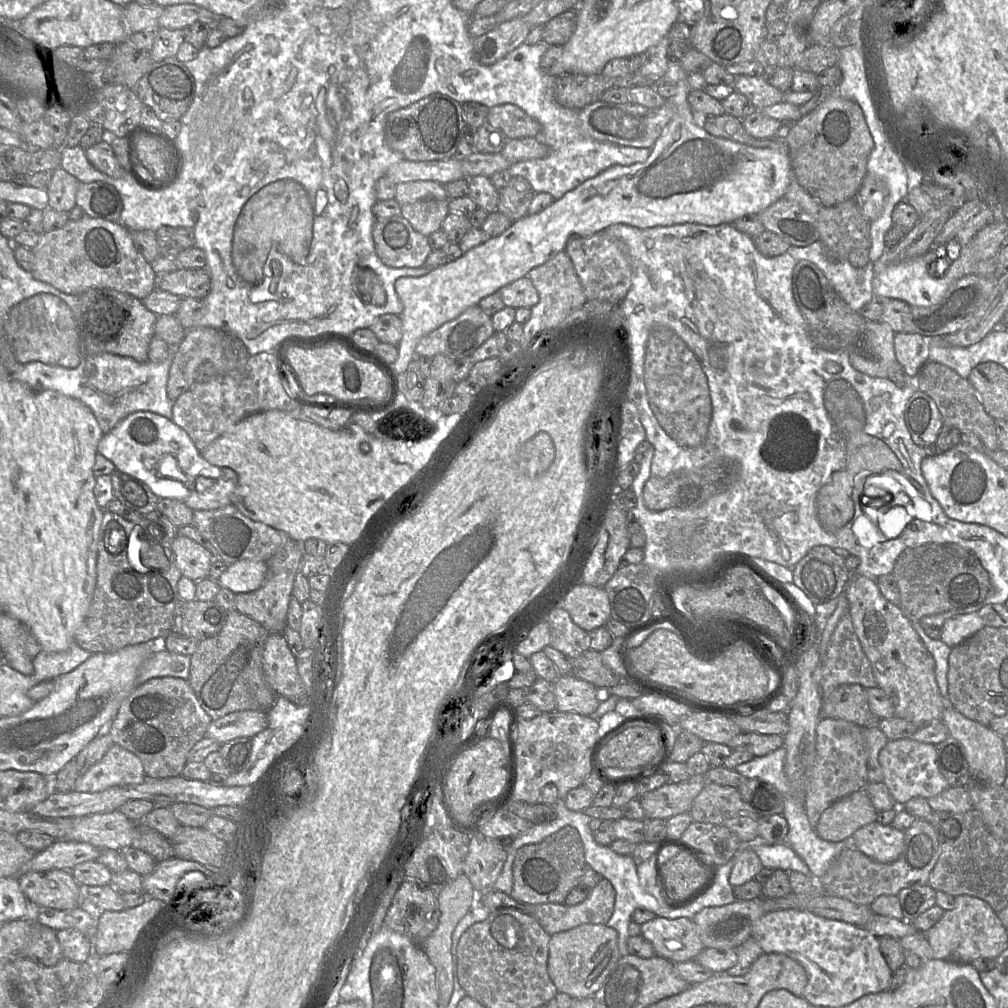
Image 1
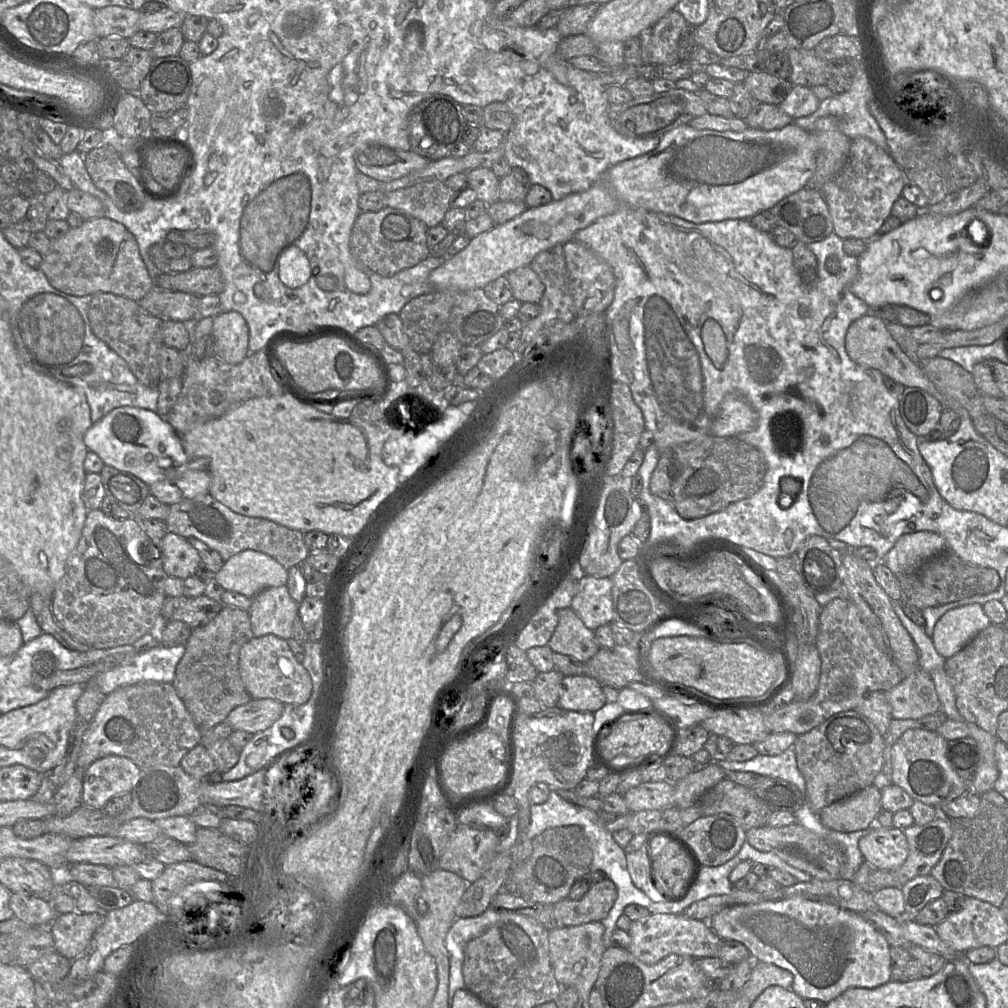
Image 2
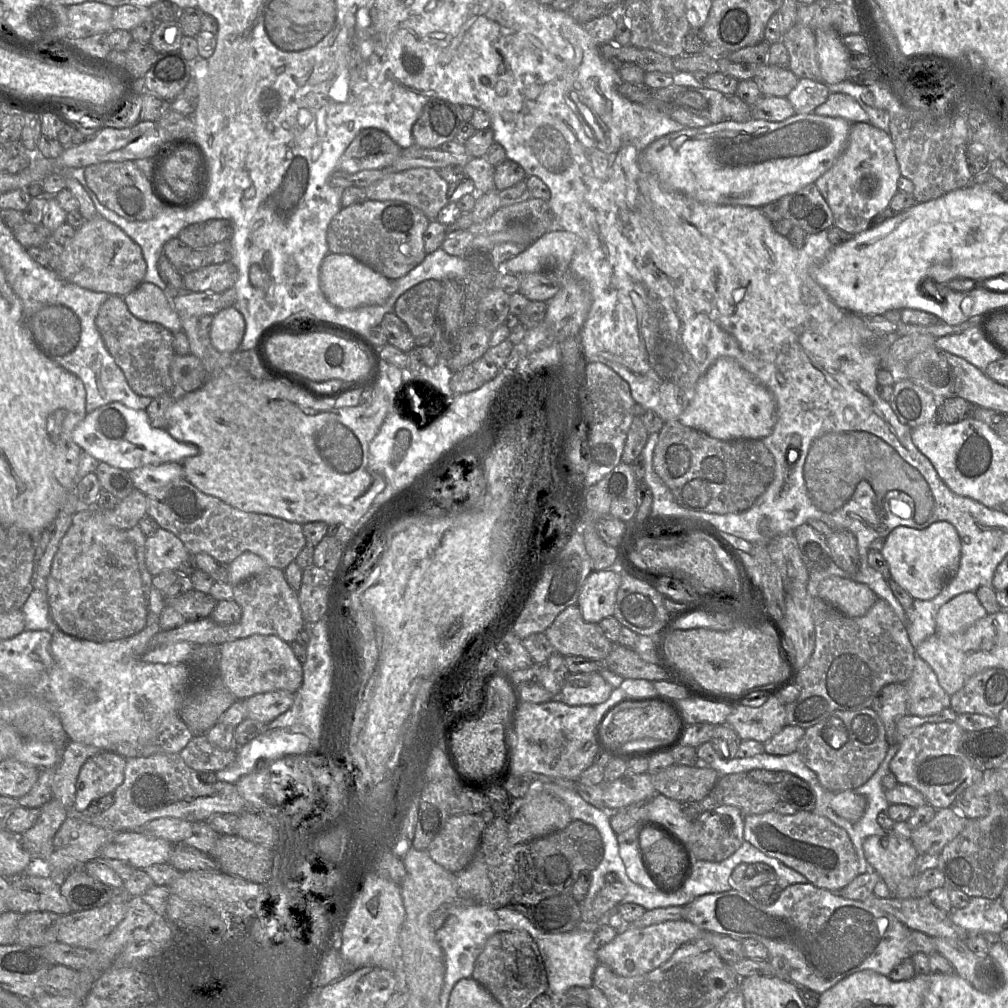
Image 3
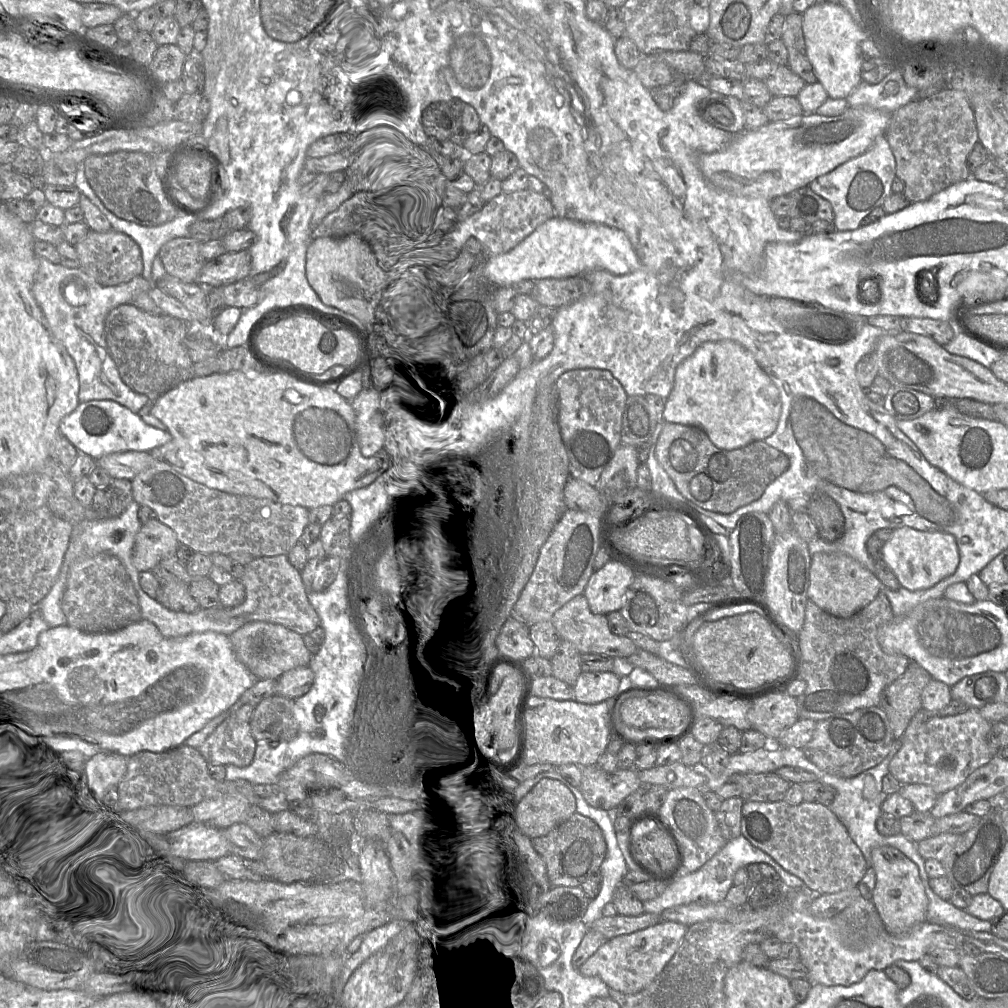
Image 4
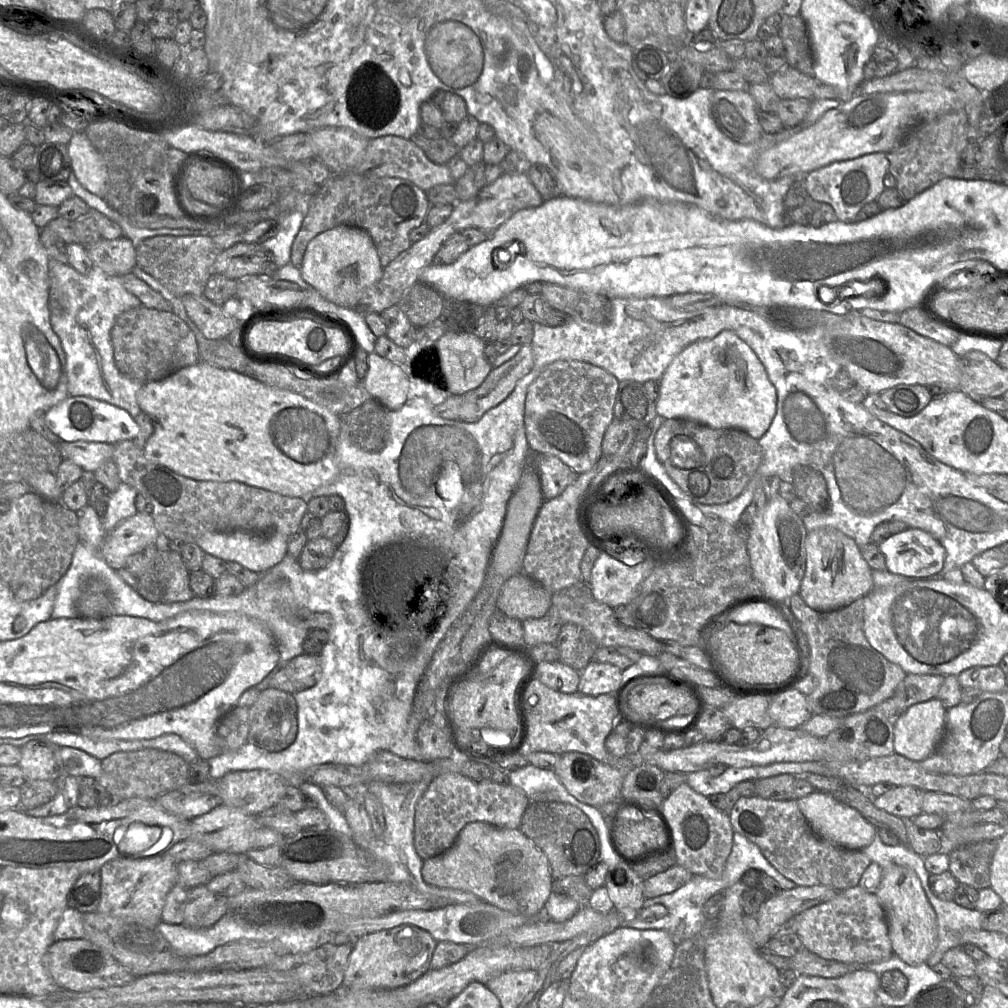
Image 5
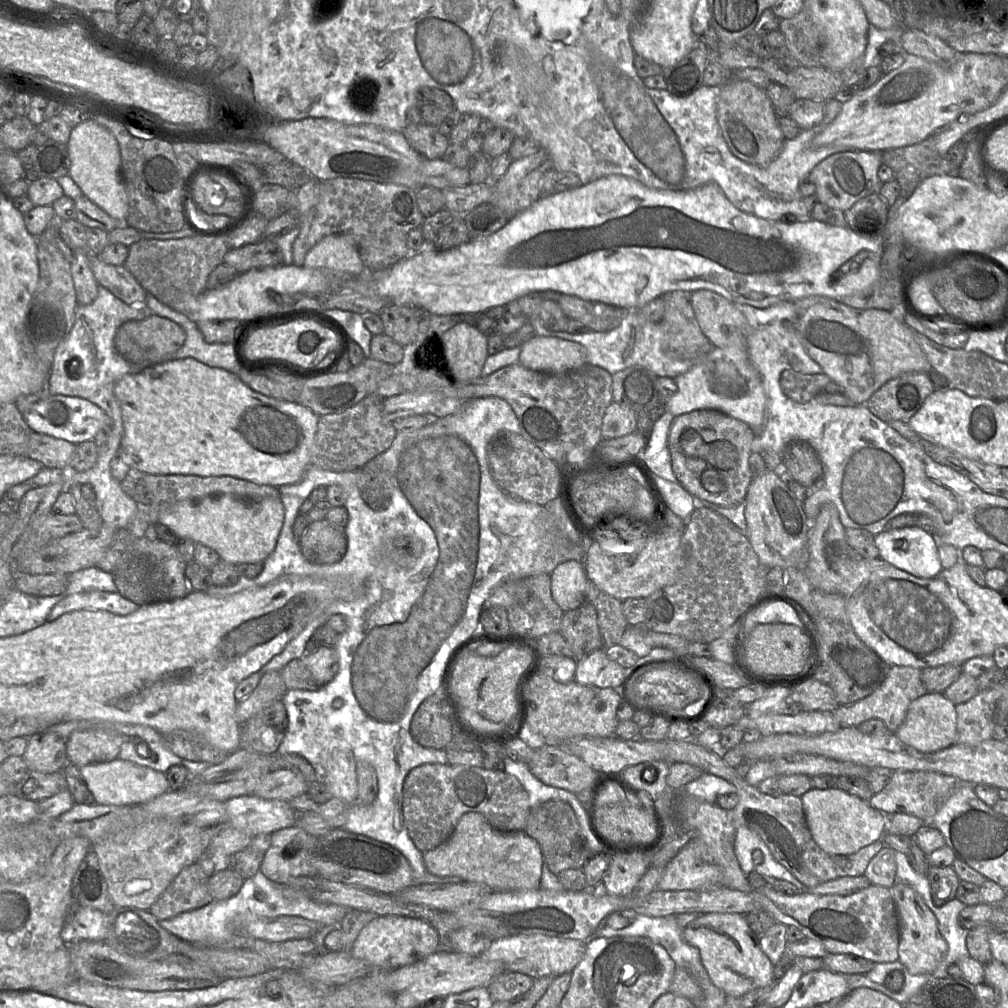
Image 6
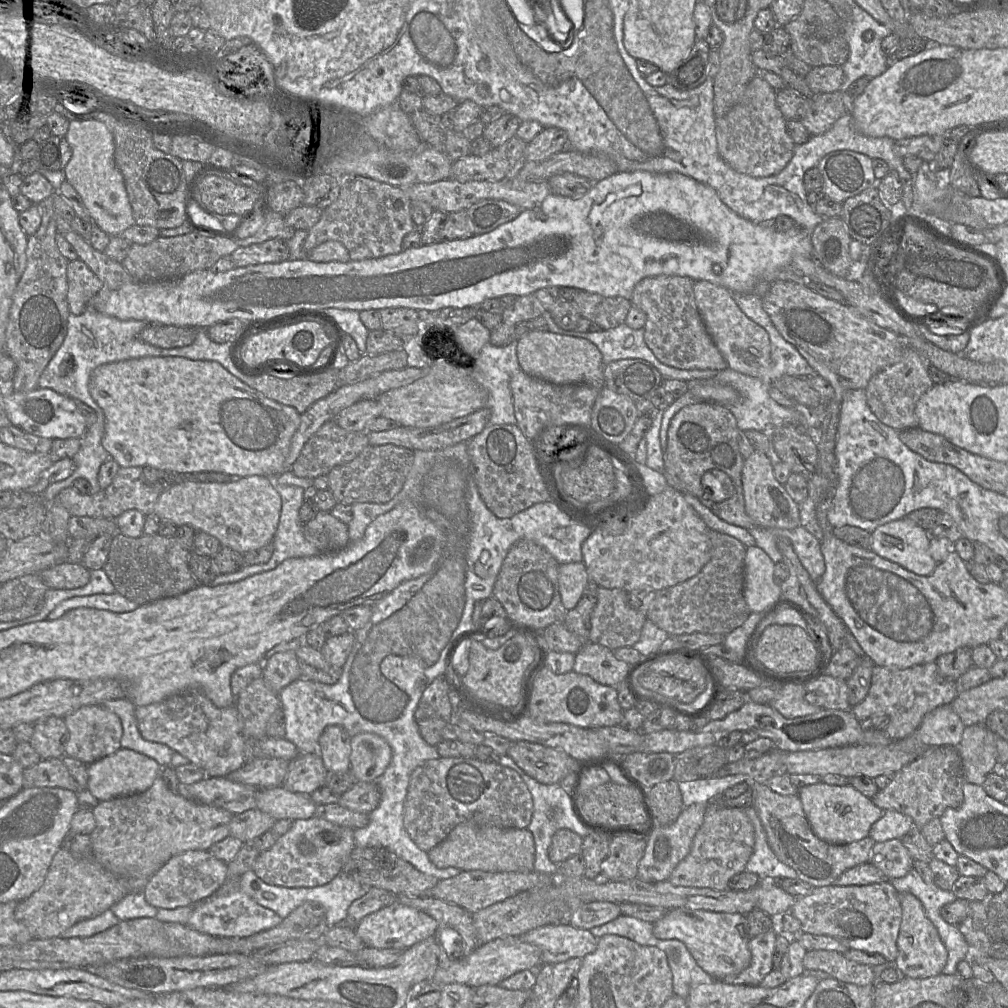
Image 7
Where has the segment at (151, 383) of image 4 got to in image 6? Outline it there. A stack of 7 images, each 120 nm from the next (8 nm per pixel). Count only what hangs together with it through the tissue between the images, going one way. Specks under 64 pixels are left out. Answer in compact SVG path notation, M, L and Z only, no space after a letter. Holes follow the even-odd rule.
M151 314L143 320L124 323L115 336L115 349L121 357L139 368L131 370L139 373L155 364L175 359L176 352L186 341L185 330L177 323L162 316Z

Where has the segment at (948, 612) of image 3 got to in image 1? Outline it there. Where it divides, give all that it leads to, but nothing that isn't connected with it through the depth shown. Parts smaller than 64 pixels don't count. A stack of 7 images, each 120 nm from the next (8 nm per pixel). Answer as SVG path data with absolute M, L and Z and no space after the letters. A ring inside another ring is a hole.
M977 612L957 614L944 622L941 627L941 640L952 648L969 639L984 627L984 621Z

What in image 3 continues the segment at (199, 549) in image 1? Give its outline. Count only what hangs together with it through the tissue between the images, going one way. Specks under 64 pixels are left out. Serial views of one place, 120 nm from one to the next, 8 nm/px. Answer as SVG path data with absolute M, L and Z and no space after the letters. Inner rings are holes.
M161 527L146 537L145 565L153 576L163 571L178 571L181 563L190 555L178 537Z

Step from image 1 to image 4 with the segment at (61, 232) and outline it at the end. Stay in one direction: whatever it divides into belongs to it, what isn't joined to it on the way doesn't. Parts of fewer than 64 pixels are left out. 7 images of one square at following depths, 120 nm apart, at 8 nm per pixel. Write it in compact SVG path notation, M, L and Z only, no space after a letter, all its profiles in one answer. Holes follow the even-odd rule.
M113 229L106 232L89 233L75 246L79 268L102 286L117 286L140 276L143 261L139 245L125 233Z

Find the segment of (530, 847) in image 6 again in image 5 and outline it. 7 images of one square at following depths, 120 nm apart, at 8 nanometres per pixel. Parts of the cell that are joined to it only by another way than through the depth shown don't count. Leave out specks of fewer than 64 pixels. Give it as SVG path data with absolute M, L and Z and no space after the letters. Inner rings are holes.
M482 821L467 824L448 850L423 860L422 876L429 885L471 892L486 903L524 916L537 915L553 889L548 859L531 839L519 828L498 828Z

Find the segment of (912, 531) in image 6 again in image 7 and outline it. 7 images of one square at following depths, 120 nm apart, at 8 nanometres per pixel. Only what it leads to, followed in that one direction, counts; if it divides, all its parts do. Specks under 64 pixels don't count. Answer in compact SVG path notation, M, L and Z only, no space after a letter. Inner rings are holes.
M901 518L877 527L872 533L870 549L879 556L899 564L905 569L921 576L933 573L937 562L929 552L930 535L911 520Z

